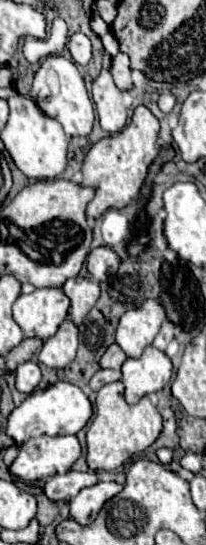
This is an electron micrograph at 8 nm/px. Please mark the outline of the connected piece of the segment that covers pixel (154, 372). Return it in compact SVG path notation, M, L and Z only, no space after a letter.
M150 345L150 347L144 349L142 357L138 357L138 359L126 359L120 371L122 371L122 379L120 381L126 387L126 391L124 391L126 401L128 403L138 403L144 395L156 393L156 391L164 389L164 385L170 381L170 375L172 375L172 361L162 351L158 351L156 347Z

